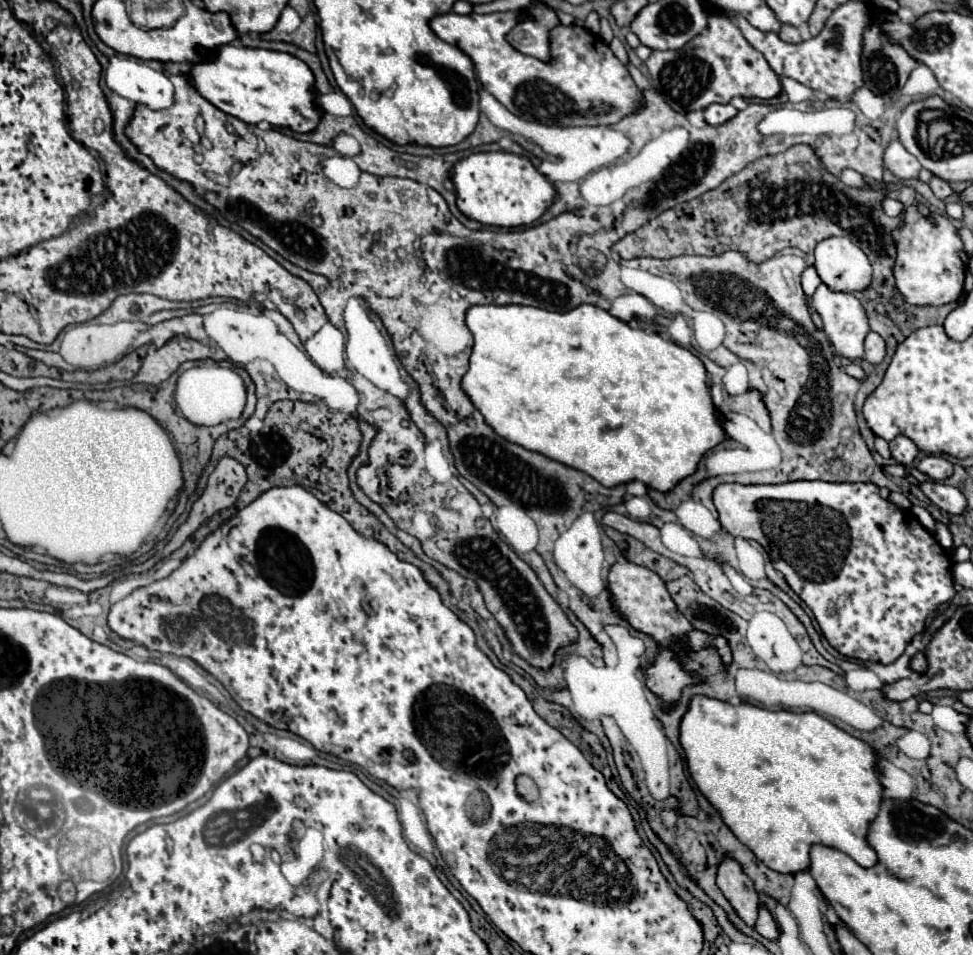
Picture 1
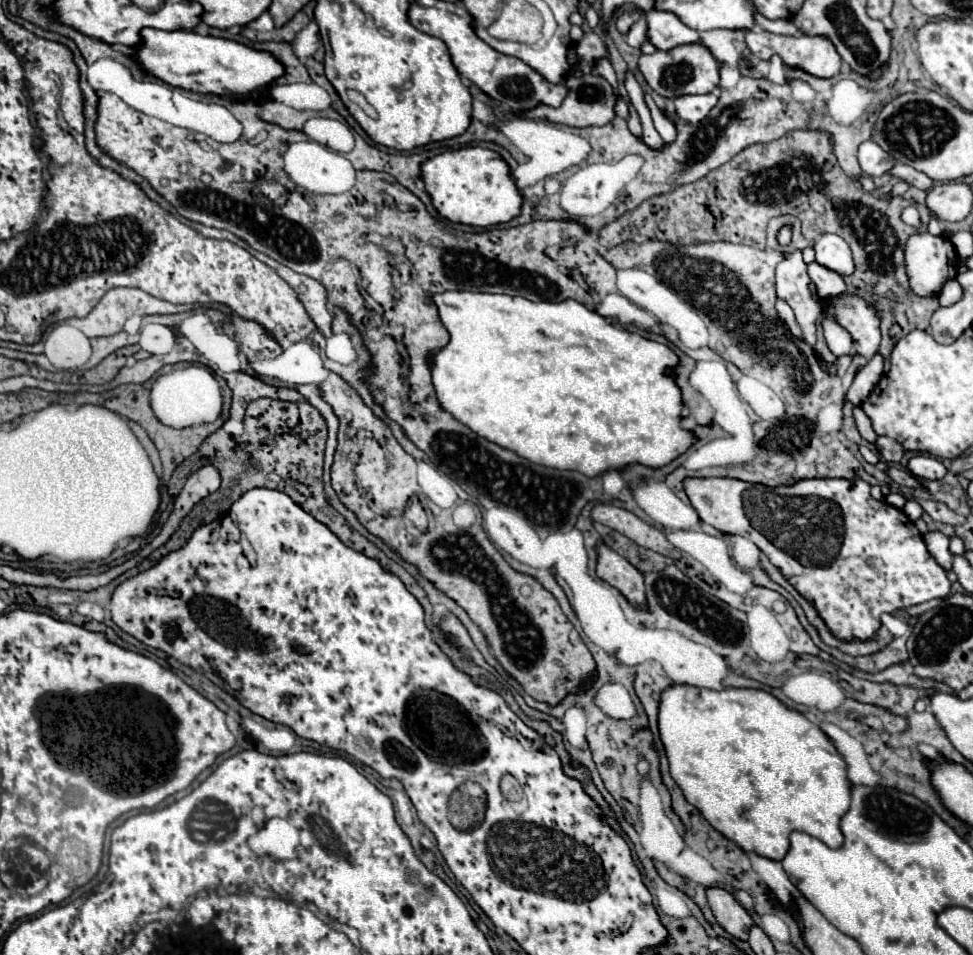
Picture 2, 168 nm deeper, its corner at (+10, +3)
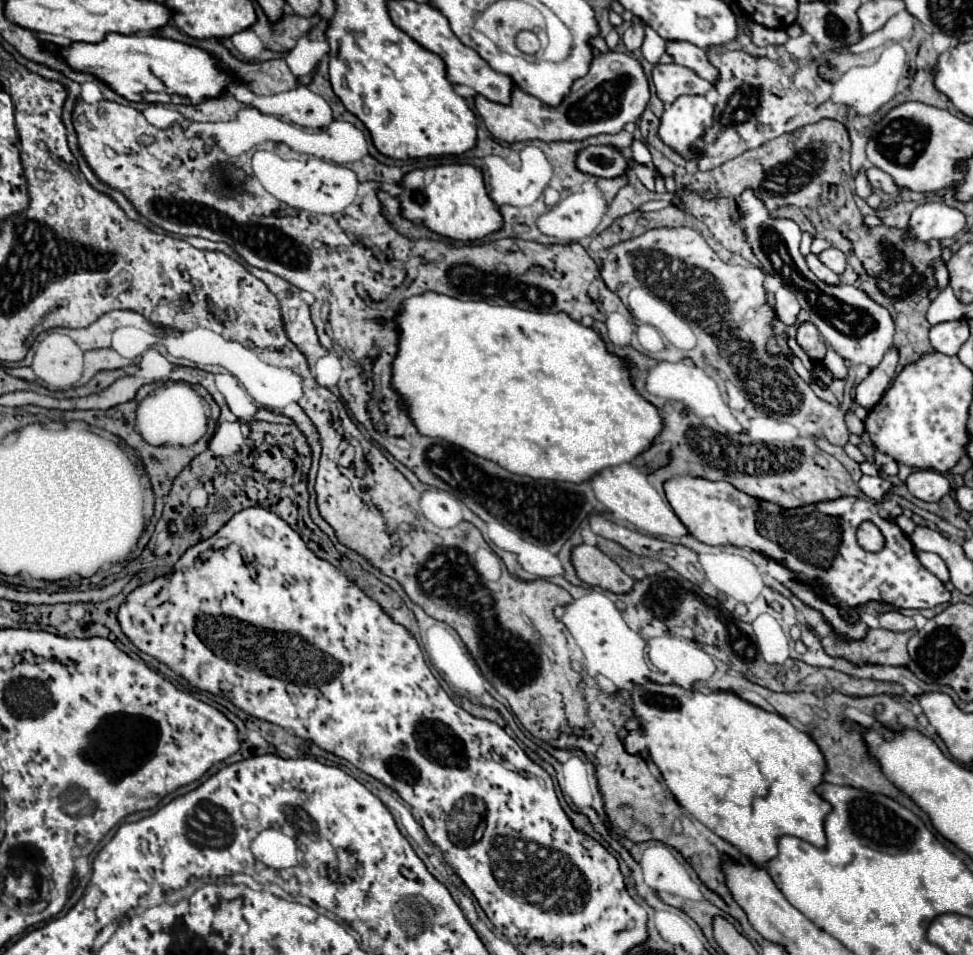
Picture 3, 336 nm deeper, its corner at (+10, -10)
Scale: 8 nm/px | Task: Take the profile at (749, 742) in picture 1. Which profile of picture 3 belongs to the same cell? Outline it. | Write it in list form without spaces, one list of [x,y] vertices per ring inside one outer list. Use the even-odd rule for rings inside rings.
[[[649,681],[647,685],[635,685],[633,701],[643,729],[625,735],[625,747],[629,751],[647,751],[677,803],[715,835],[731,843],[751,863],[767,867],[777,857],[777,843],[783,835],[799,837],[819,849],[827,845],[823,823],[831,813],[831,803],[817,793],[827,763],[807,733],[795,729],[781,715],[763,711],[723,691],[703,695],[699,691],[689,693],[677,685]]]

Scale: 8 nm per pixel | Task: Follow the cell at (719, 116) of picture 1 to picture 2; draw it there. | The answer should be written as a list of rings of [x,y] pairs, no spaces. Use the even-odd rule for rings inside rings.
[[[713,92],[709,94],[685,94],[681,98],[675,98],[675,114],[677,118],[683,118],[691,124],[701,122],[709,110],[717,104],[717,96]]]

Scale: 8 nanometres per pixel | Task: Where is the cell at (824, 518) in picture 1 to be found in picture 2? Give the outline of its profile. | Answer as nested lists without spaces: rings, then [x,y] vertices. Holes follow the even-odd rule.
[[[685,478],[683,490],[701,522],[723,534],[737,534],[755,542],[799,594],[815,604],[829,630],[843,640],[871,638],[881,626],[879,616],[883,612],[895,614],[899,608],[945,598],[949,594],[951,582],[945,570],[927,552],[913,522],[899,508],[871,498],[871,486],[859,478],[815,478],[777,488],[735,478]]]

